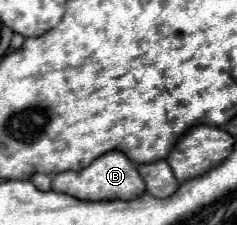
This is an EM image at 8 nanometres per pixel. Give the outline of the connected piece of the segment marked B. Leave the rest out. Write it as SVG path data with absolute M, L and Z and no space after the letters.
M110 151L104 153L102 157L94 159L86 169L80 171L64 171L56 173L52 179L52 189L58 193L70 193L72 197L82 197L88 201L104 201L104 199L134 199L138 193L144 193L144 181L138 173L136 163L132 163L124 153L120 151Z

